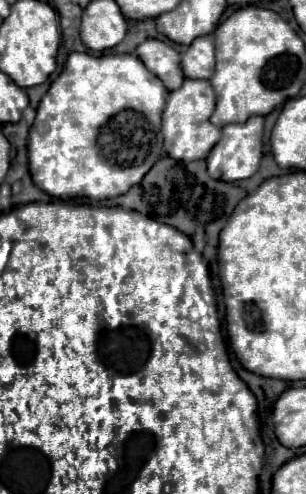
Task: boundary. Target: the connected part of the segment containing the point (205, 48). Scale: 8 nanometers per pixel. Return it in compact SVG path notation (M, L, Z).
M208 36L196 38L182 54L182 70L186 78L210 78L214 72L214 42Z

